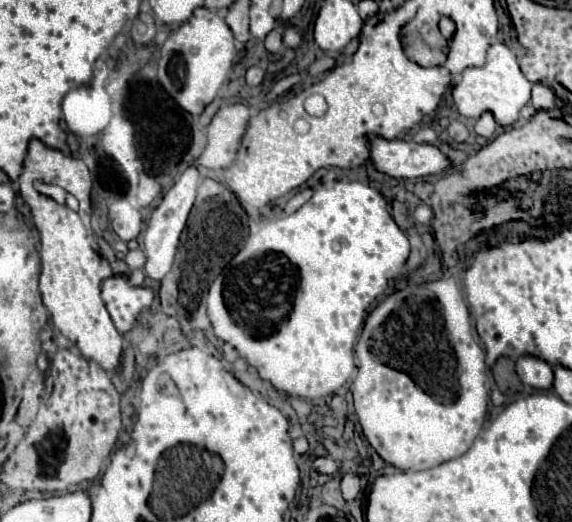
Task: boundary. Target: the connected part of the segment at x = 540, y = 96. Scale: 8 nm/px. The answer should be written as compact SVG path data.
M534 84L532 86L532 104L534 104L534 108L550 110L550 108L554 108L554 98L556 96L548 86L544 86L544 84Z

